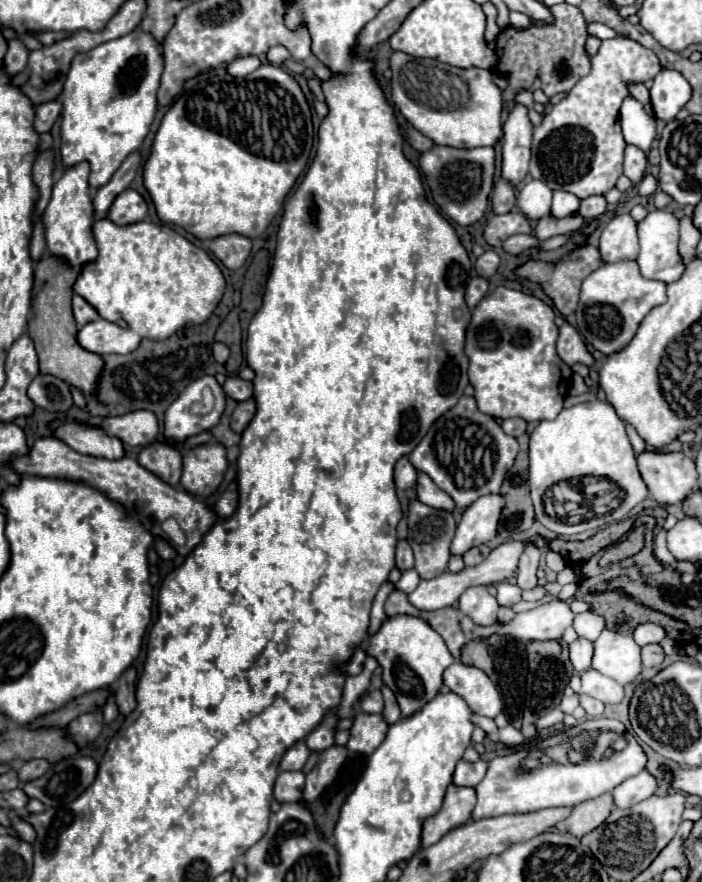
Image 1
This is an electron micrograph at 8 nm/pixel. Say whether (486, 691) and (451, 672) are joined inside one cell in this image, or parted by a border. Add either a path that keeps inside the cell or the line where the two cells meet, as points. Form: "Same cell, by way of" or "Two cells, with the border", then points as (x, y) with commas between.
Same cell, by way of (482, 681)

